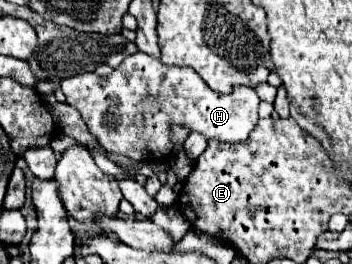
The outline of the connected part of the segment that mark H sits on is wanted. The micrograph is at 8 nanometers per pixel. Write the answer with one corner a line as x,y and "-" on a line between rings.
133,53
129,55
117,69
113,69
111,75
99,77
97,73
81,73
73,75
61,81
61,91
67,97
67,103
75,107
83,121
87,123
91,135
103,145
105,151
127,155
135,161
169,161
173,157
173,141
171,141
171,129
175,125
185,127
189,131
197,131
207,137
207,141
217,139
223,143
243,143
247,141
249,133
257,125
257,109
259,109
259,95
253,87
235,87
231,93
221,95
209,89
193,69
177,67
177,65
165,65
159,59
147,55
147,53

